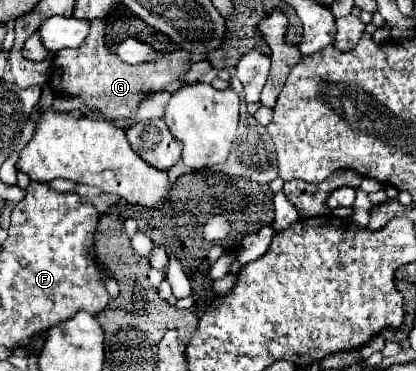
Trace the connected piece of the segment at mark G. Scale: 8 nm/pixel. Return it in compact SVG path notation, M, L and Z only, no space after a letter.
M104 19L90 21L90 35L78 49L60 49L54 55L52 69L50 69L50 87L60 89L58 95L68 95L80 99L80 103L90 113L100 113L108 119L126 119L130 121L124 131L134 127L134 117L138 111L138 105L152 93L164 91L166 85L180 79L190 69L190 53L188 51L172 51L162 53L160 59L140 63L140 65L128 65L124 63L116 53L112 53L106 47L104 41Z

